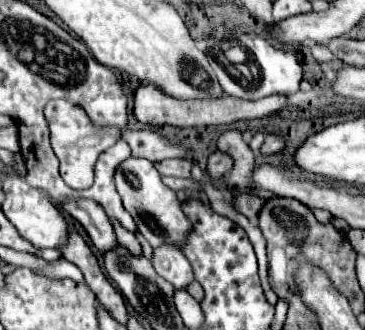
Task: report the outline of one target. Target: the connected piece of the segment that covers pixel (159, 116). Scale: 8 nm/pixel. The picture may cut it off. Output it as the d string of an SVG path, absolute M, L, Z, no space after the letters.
M143 84L135 92L135 104L133 112L135 118L141 124L149 126L211 126L211 124L233 124L237 120L251 120L251 118L265 118L271 116L287 106L289 98L283 94L267 96L261 100L239 100L231 96L221 96L221 98L211 98L211 100L173 100L173 96L167 96L155 88L155 84Z

